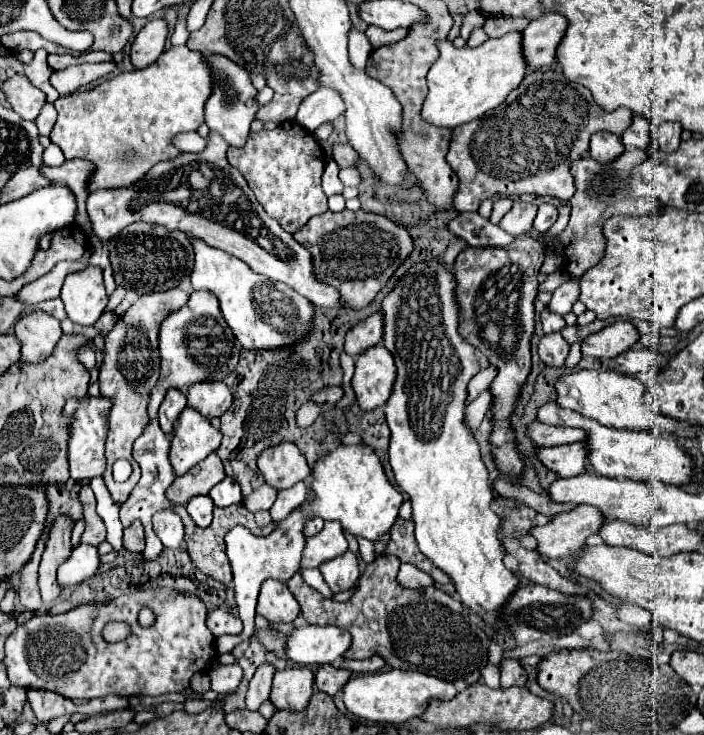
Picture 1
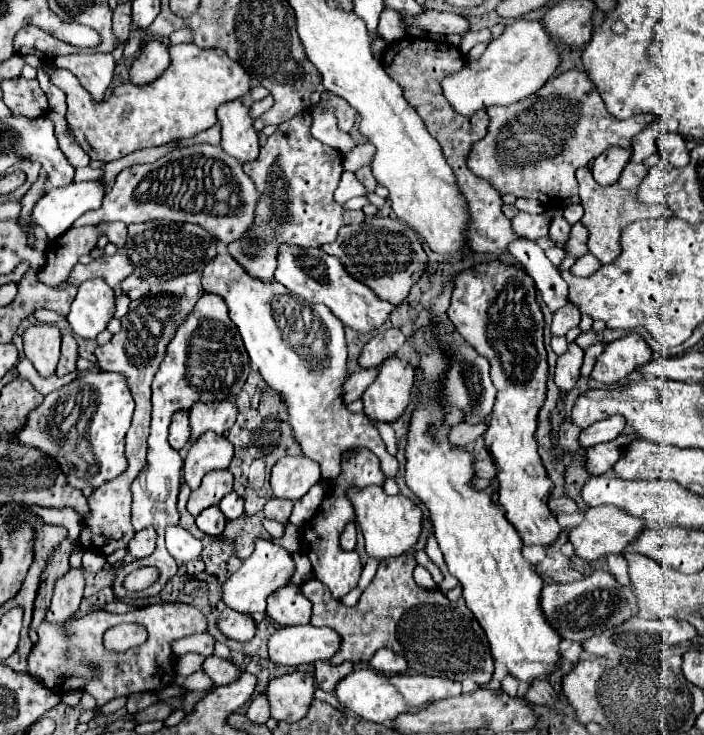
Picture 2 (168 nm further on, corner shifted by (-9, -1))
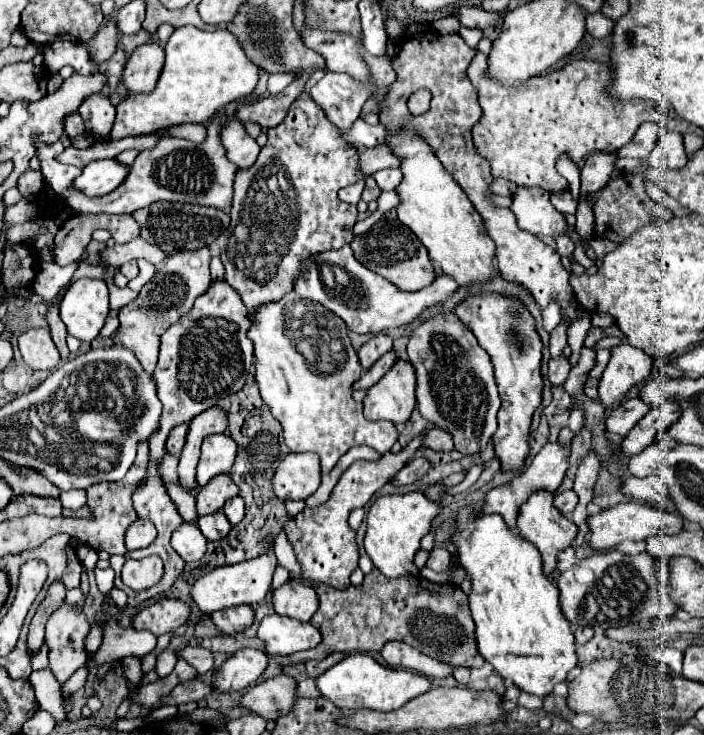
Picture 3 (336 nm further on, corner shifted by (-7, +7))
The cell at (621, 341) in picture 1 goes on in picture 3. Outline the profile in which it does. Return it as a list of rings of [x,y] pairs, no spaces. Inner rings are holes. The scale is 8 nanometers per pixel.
[[[629,343],[611,349],[611,361],[605,367],[599,383],[599,399],[605,411],[617,409],[623,403],[627,391],[649,377],[651,365],[653,359]]]

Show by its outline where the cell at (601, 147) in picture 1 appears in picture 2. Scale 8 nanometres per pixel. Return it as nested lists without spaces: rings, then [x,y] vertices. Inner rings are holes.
[[[617,145],[605,149],[605,153],[601,153],[593,161],[593,167],[591,167],[595,181],[599,185],[611,185],[611,183],[615,183],[629,159],[631,159],[631,151],[629,149],[621,149]]]

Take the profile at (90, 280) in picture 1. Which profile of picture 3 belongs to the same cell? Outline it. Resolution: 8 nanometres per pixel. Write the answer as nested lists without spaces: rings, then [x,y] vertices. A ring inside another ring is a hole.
[[[77,279],[65,293],[61,321],[67,333],[83,343],[97,339],[109,315],[109,291],[103,279]]]

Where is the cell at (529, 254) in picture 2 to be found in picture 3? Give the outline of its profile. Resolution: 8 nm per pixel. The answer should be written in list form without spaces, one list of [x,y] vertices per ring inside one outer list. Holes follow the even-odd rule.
[[[549,305],[543,313],[543,327],[547,333],[551,333],[559,323],[561,323],[561,315],[559,315],[559,305]]]

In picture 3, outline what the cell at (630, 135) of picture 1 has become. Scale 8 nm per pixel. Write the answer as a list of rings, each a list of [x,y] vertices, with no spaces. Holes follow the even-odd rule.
[[[643,123],[635,137],[617,151],[617,157],[633,157],[633,159],[647,159],[651,149],[655,147],[659,127],[657,123]]]

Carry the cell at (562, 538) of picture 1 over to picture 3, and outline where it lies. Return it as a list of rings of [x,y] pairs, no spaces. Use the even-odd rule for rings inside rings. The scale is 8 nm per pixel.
[[[619,503],[611,509],[601,511],[599,515],[593,515],[587,519],[591,527],[591,547],[597,551],[603,549],[613,549],[621,541],[645,541],[653,535],[675,535],[683,531],[683,517],[677,513],[667,513],[659,511],[651,505],[641,505],[641,503]]]

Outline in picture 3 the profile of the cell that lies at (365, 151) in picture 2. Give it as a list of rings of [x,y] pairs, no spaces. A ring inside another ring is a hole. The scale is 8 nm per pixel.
[[[377,145],[377,147],[365,149],[359,155],[359,165],[365,175],[373,175],[379,169],[399,167],[399,157],[395,157],[395,153],[391,153],[389,145]]]

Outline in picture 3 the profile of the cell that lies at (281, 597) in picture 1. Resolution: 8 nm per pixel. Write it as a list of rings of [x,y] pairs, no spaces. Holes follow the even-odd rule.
[[[287,581],[283,587],[273,591],[273,607],[279,615],[309,621],[319,607],[319,599],[315,589],[299,585],[297,581]]]

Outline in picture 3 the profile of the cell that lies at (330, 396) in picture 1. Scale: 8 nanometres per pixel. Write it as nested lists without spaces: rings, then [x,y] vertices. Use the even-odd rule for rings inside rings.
[[[395,351],[385,353],[369,371],[365,371],[365,373],[361,375],[361,379],[353,385],[353,389],[369,389],[371,385],[375,385],[375,383],[393,367],[395,361],[397,361],[397,353],[395,353]]]

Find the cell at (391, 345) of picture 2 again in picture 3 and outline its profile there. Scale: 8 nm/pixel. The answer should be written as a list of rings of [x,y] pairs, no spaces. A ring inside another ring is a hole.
[[[375,335],[373,339],[369,339],[361,349],[359,349],[359,361],[361,367],[367,371],[379,357],[383,357],[387,351],[393,349],[393,339],[387,335]]]

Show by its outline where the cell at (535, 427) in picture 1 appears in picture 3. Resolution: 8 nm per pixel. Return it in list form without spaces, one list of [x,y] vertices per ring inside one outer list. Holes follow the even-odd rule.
[[[639,397],[627,399],[621,407],[617,407],[615,411],[609,413],[609,417],[607,417],[607,431],[609,433],[627,435],[643,419],[643,415],[649,409],[651,407],[643,399],[639,399]]]

